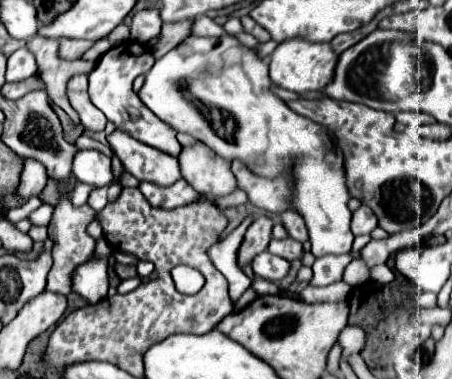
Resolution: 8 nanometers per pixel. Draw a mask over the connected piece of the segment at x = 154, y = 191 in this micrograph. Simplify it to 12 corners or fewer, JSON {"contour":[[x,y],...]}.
{"contour":[[184,179],[170,187],[142,181],[150,205],[176,209],[200,199]]}

